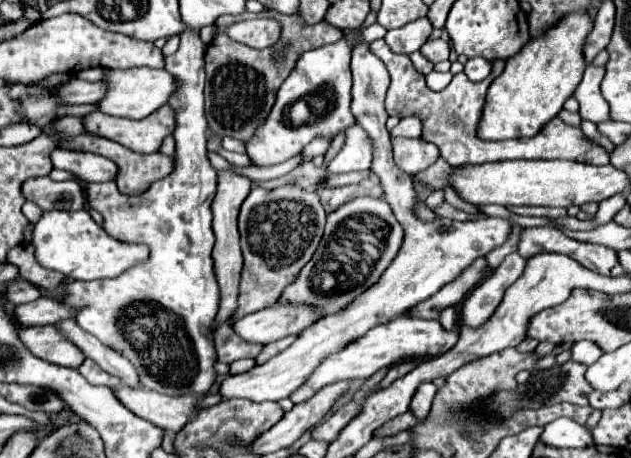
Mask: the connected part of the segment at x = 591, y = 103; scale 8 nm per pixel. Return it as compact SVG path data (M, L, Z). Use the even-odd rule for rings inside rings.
M588 65L580 85L574 91L576 101L580 103L580 117L594 123L610 121L610 105L600 93L600 81L604 77L604 67Z

